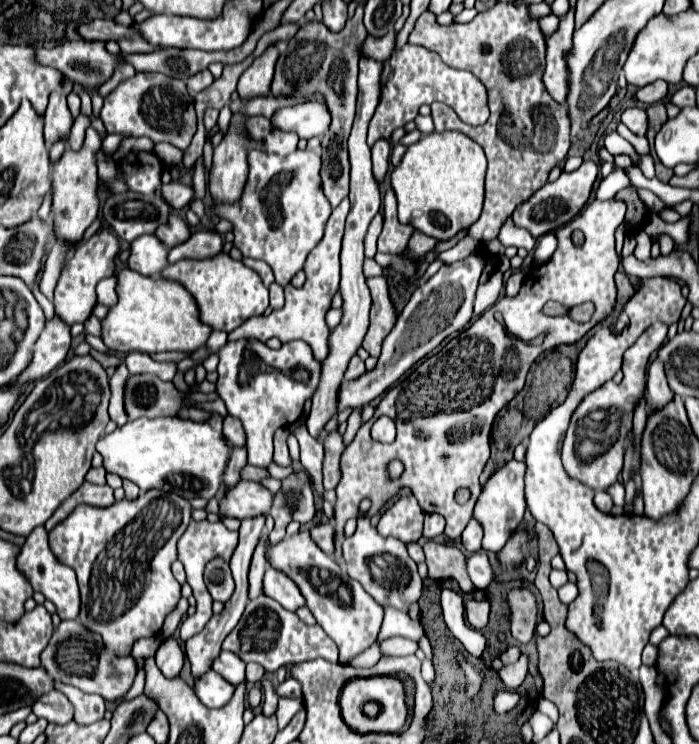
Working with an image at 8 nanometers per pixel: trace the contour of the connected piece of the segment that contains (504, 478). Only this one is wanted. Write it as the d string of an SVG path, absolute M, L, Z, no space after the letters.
M511 460L507 462L501 470L497 470L485 484L485 488L479 494L479 500L475 504L475 512L473 516L483 524L485 536L483 536L483 550L489 552L499 552L503 548L503 544L507 544L507 540L511 538L511 532L515 532L521 522L523 522L523 514L527 510L525 506L525 496L523 496L523 478L525 478L525 470L527 466L523 462Z

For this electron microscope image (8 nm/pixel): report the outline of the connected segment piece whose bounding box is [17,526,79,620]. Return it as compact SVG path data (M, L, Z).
M43 526L35 528L25 538L25 544L19 546L17 568L25 574L25 578L29 580L29 584L33 586L35 592L41 592L47 600L51 600L55 604L61 620L75 620L77 618L77 614L79 614L79 588L77 588L75 570L65 564L59 564L59 560L55 560L55 554L49 548L47 532Z

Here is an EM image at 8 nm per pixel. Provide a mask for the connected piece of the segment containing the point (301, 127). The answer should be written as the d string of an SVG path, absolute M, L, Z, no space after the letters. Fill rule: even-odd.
M305 102L279 108L271 116L271 124L283 132L295 132L299 138L309 140L321 136L329 128L331 116L321 102Z

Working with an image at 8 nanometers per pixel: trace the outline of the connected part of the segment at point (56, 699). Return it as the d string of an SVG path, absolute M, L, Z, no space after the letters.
M51 690L49 694L41 696L31 708L37 718L45 718L55 724L67 724L73 720L73 706L59 690Z

